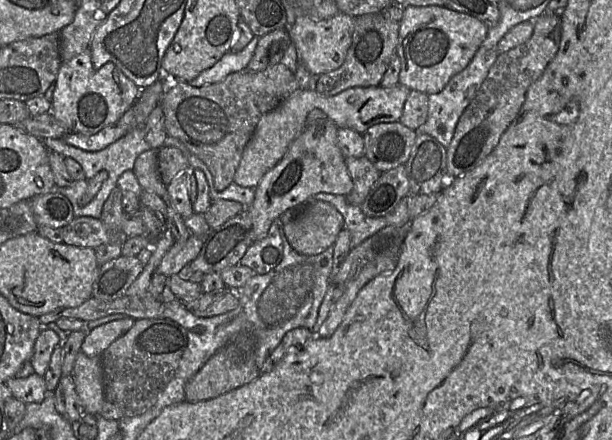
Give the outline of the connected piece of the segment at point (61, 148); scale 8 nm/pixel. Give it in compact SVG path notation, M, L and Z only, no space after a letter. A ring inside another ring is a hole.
M144 125L134 127L126 135L98 151L85 151L67 144L62 139L45 138L42 140L49 151L56 152L63 157L70 157L77 161L83 168L85 174L84 179L73 180L66 187L56 186L52 192L59 192L69 199L73 206L75 217L90 216L97 219L100 219L104 202L107 200L110 192L117 186L117 181L121 174L127 170L132 170L138 155L152 148L145 139ZM100 171L106 171L108 173L107 179L104 180L95 197L87 205L80 206L80 199L86 192L89 181Z

